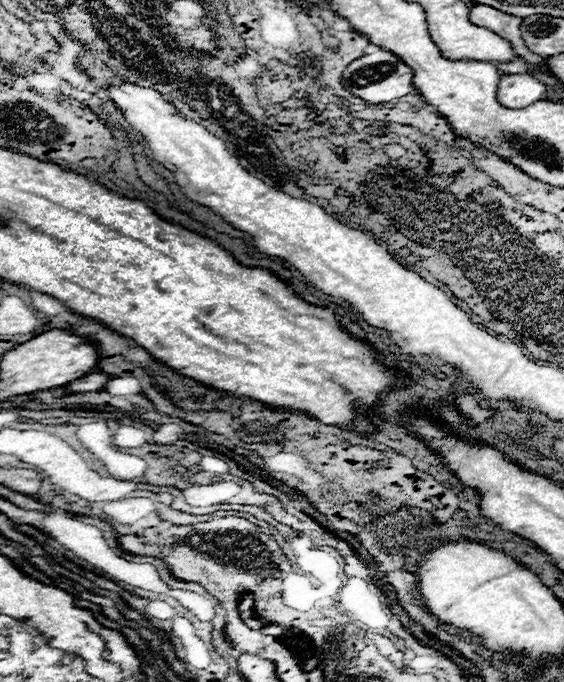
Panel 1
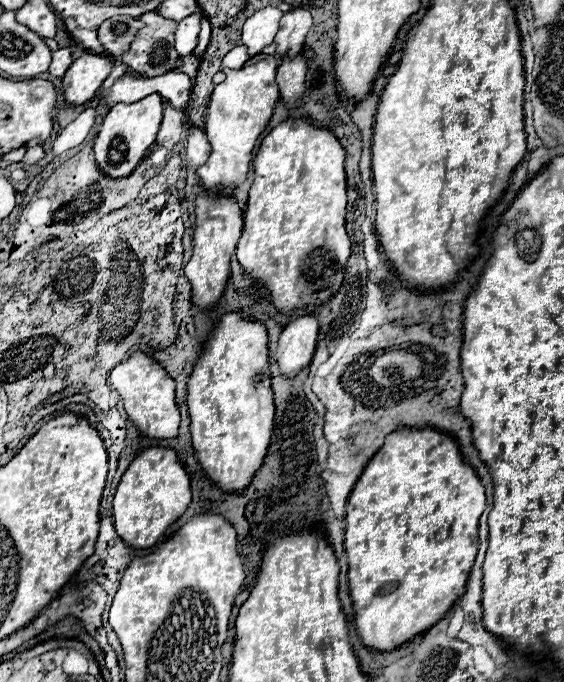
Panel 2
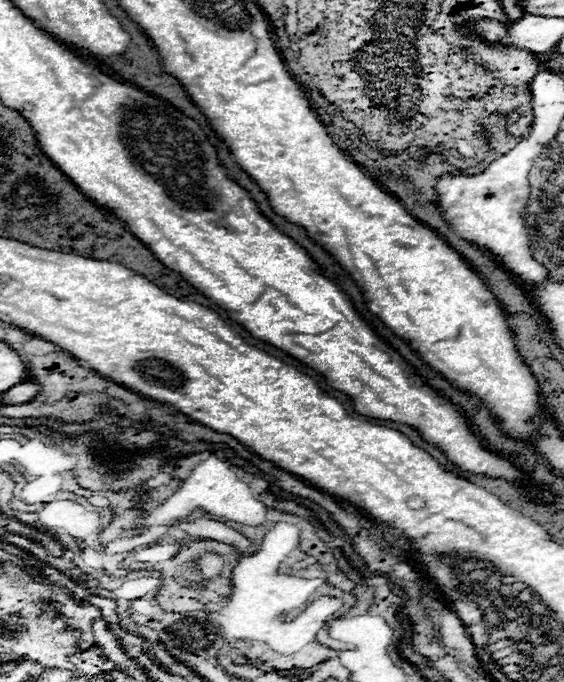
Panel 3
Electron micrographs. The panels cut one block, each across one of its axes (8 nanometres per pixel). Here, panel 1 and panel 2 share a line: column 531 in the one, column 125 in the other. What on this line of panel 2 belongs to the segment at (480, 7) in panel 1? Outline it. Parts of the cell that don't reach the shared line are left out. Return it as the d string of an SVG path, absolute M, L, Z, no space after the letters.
M146 12L138 16L146 26L136 32L136 38L130 44L120 60L144 76L158 76L176 68L178 52L174 48L174 28L176 22L158 16L156 12Z

